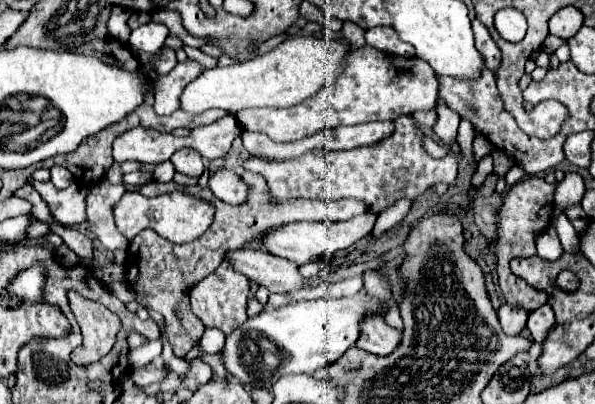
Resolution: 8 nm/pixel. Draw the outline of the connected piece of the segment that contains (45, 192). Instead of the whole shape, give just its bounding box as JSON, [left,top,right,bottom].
[32,181,88,225]

